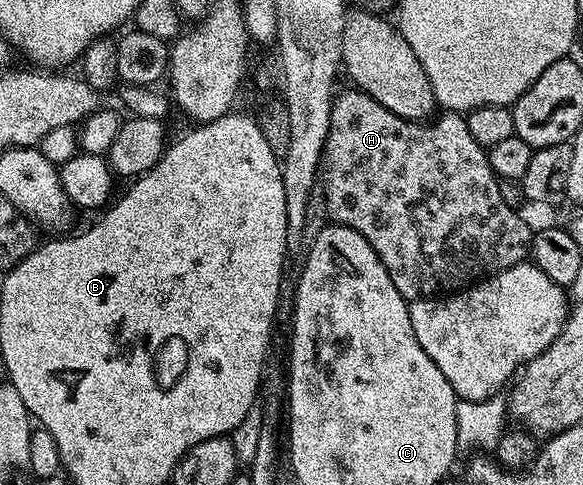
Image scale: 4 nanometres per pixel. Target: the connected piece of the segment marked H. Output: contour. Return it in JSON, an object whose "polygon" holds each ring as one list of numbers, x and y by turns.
{"polygon":[[340,91,331,102,327,173,321,176,323,207,334,223,357,230,373,246,404,300,439,298,528,259,533,228,503,197,501,181,489,166,487,149,469,134,466,115,444,111,430,122,406,120,393,110,385,110,369,94,350,91]]}

